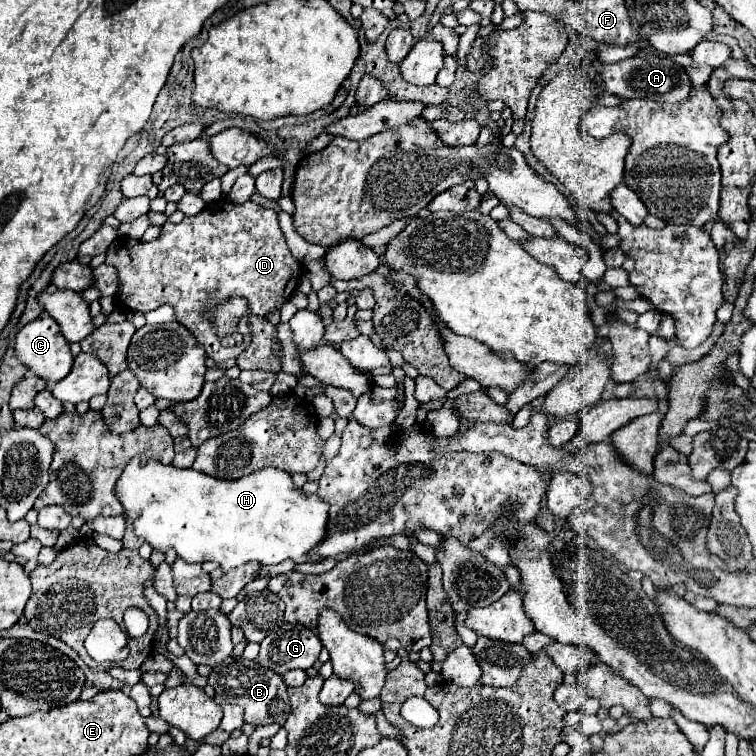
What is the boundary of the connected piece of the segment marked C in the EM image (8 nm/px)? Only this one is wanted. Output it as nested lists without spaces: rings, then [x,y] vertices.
[[[42,315],[30,323],[26,323],[18,335],[16,335],[16,357],[40,379],[44,381],[52,381],[58,383],[60,379],[64,379],[70,369],[72,369],[72,355],[70,355],[70,347],[68,341],[62,339],[62,333],[58,331],[58,325],[54,323],[54,319],[50,319],[50,315]]]

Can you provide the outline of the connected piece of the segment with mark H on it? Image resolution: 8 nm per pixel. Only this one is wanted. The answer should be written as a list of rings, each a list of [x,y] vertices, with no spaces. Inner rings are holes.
[[[136,457],[122,471],[114,491],[124,507],[124,519],[132,523],[134,535],[142,537],[148,545],[152,545],[154,551],[166,553],[168,549],[176,549],[178,557],[182,557],[186,563],[218,561],[224,571],[246,561],[258,561],[260,565],[276,565],[288,557],[296,563],[316,561],[308,555],[308,551],[322,541],[328,519],[328,505],[322,503],[322,499],[316,495],[306,495],[292,483],[292,477],[286,471],[274,467],[258,469],[232,481],[216,479],[194,469],[164,465],[156,459],[142,465]]]

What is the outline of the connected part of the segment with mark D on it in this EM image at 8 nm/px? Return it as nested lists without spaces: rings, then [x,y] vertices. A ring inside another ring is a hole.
[[[218,199],[206,209],[194,217],[186,217],[182,223],[164,223],[162,233],[158,239],[152,239],[148,243],[140,243],[134,239],[124,239],[110,247],[106,251],[106,265],[116,267],[118,271],[118,293],[120,307],[128,307],[130,311],[152,311],[158,309],[164,303],[170,303],[176,309],[178,323],[182,323],[186,329],[190,329],[198,337],[198,343],[206,349],[206,355],[216,361],[226,361],[238,355],[238,351],[244,351],[250,344],[250,331],[248,331],[248,315],[264,317],[272,309],[280,309],[296,291],[298,279],[302,275],[302,263],[296,261],[286,245],[284,233],[278,225],[276,213],[272,209],[264,209],[250,203],[230,203],[228,199]],[[230,297],[244,297],[248,307],[246,315],[240,317],[238,331],[242,331],[244,341],[238,347],[222,347],[216,327],[212,325],[212,315],[220,303],[224,303]]]

